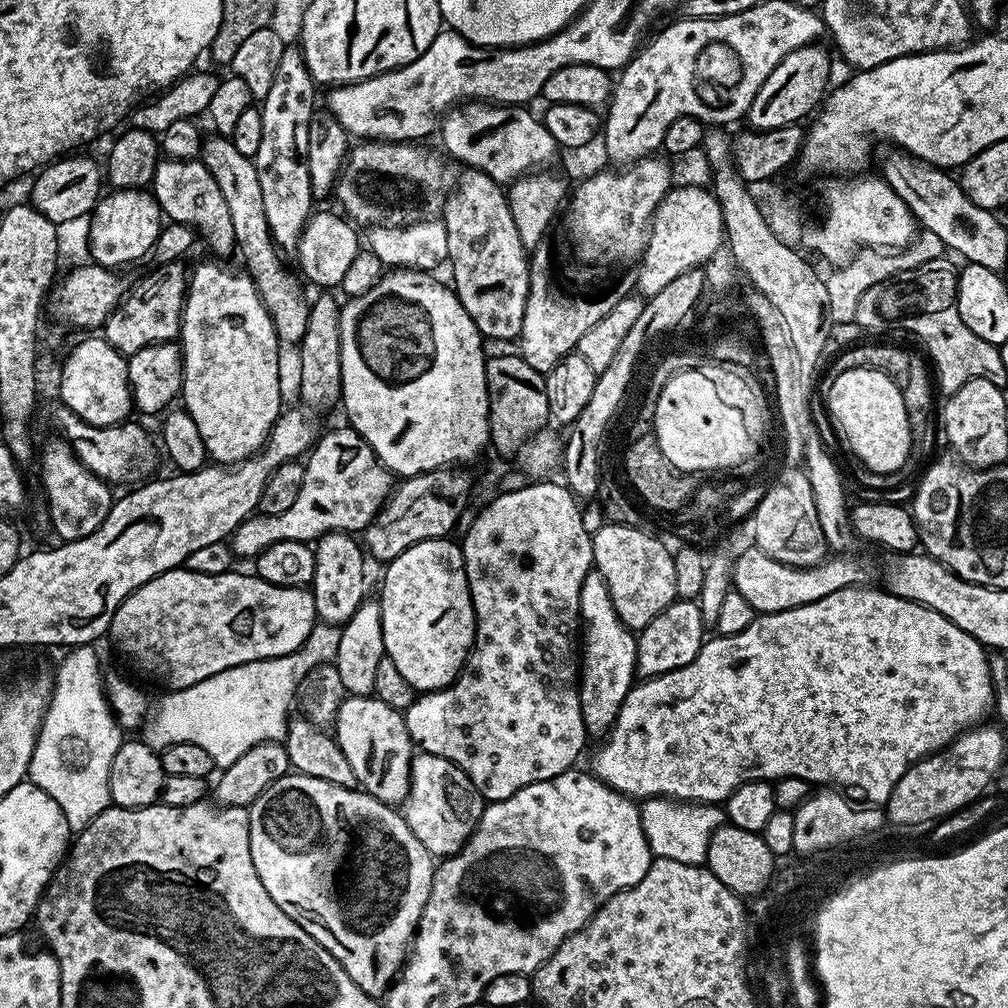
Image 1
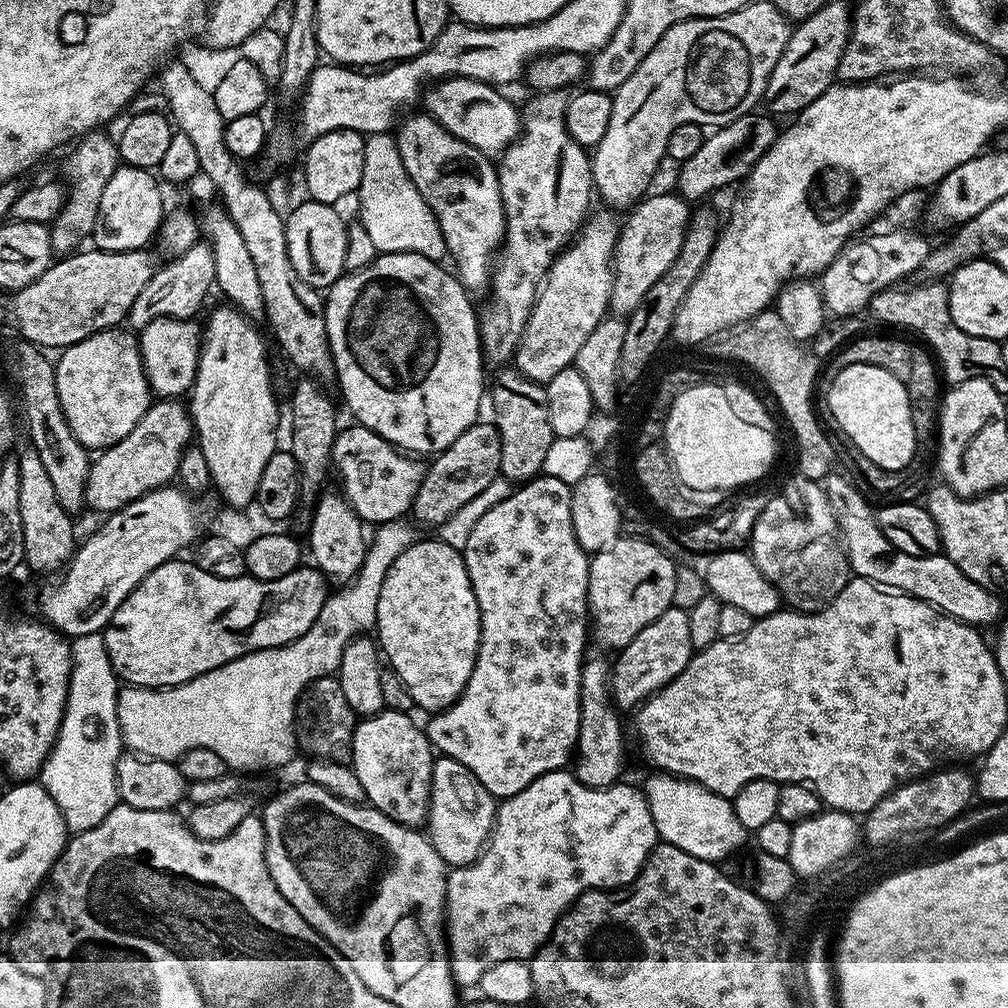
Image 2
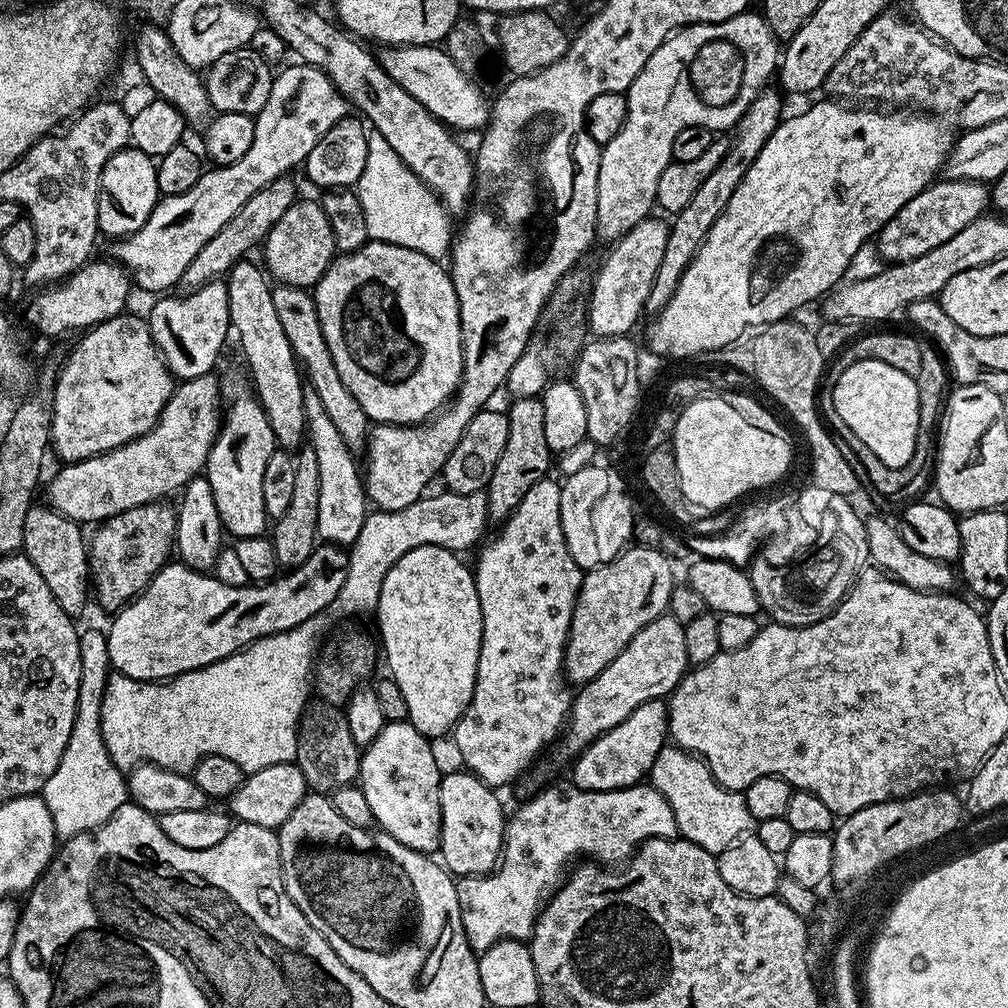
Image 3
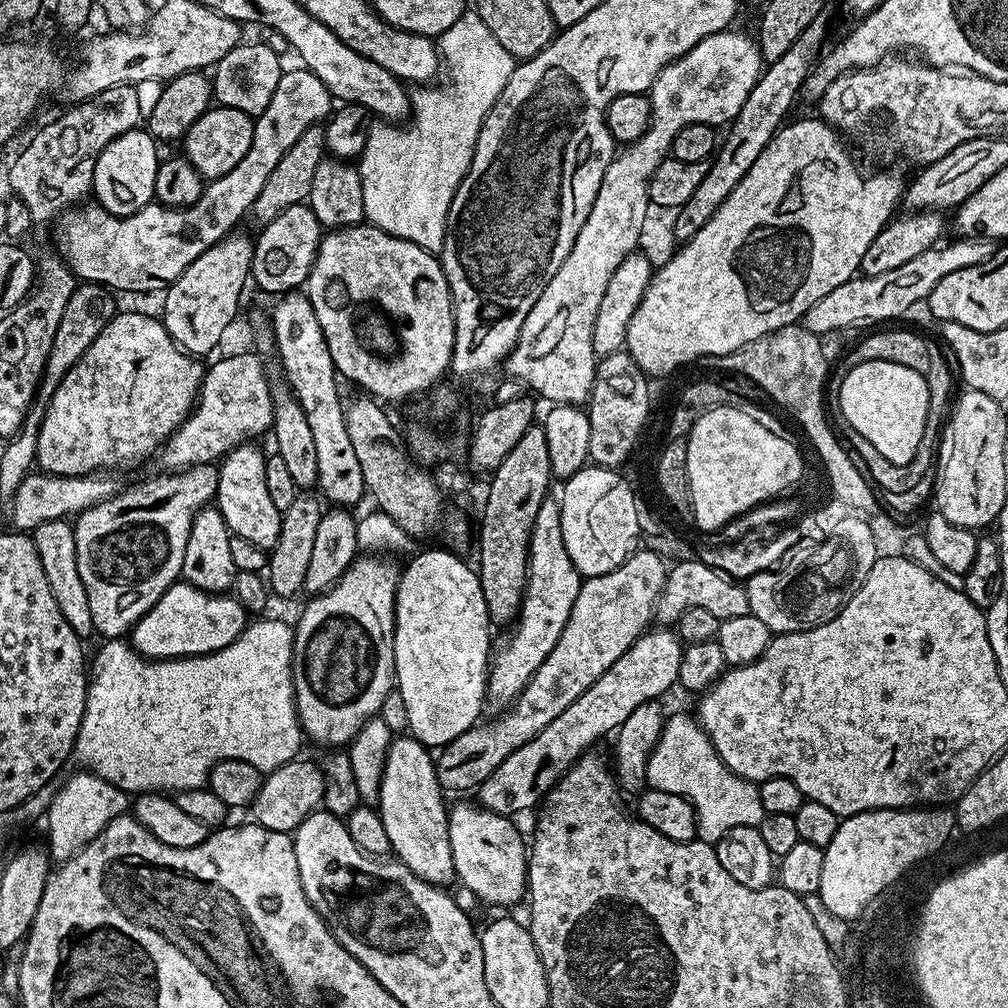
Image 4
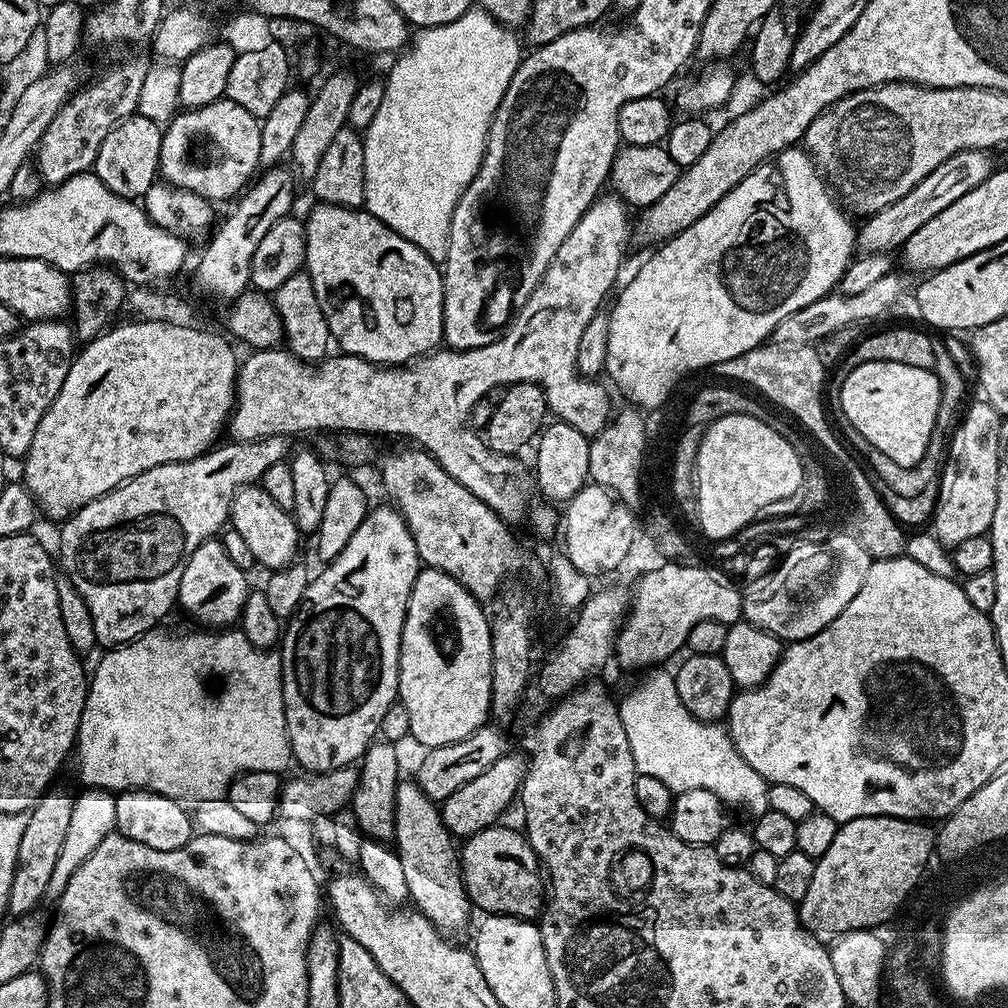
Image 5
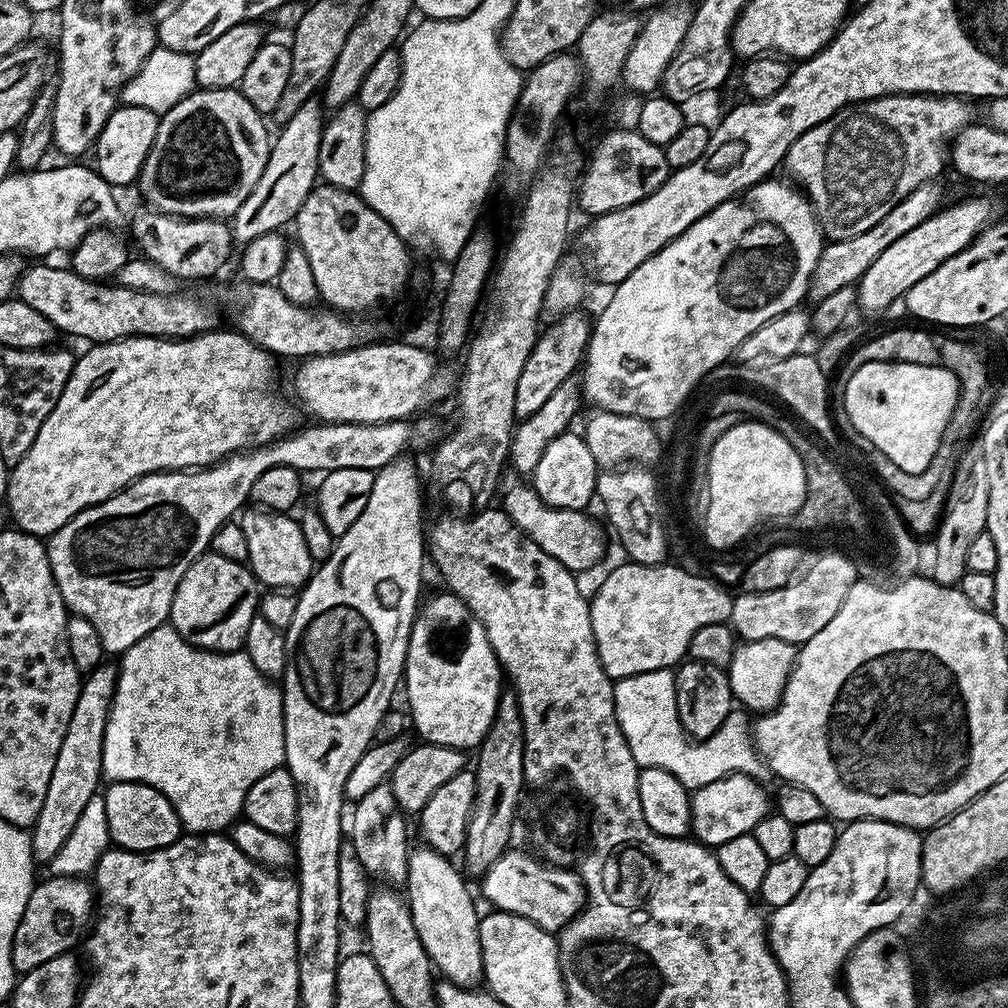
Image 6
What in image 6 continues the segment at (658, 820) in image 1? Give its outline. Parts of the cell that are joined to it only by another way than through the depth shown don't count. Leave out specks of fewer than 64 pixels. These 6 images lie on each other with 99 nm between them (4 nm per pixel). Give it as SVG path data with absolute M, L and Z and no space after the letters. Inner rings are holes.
M673 669L650 670L646 674L634 674L630 678L615 681L614 706L618 714L618 726L622 726L622 734L630 746L630 754L634 754L634 762L640 765L641 769L661 768L669 771L689 790L701 788L710 782L718 782L723 776L729 775L733 768L743 776L752 776L761 782L769 779L770 773L764 767L764 761L752 742L750 716L747 711L737 711L734 716L736 765L728 761L723 746L718 742L719 739L713 738L707 742L693 742L690 739L678 718L676 678Z

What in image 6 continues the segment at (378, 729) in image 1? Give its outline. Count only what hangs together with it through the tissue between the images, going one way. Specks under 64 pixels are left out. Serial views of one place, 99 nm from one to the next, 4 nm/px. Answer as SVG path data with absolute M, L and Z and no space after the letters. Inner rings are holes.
M420 846L417 852L416 849L409 851L406 899L412 912L414 930L418 930L418 938L422 938L422 946L435 971L439 975L441 972L445 981L460 988L476 988L484 978L480 941L482 916L476 913L476 904L468 889L469 881L462 875L461 869L457 865L456 869L452 863L449 857L427 846Z

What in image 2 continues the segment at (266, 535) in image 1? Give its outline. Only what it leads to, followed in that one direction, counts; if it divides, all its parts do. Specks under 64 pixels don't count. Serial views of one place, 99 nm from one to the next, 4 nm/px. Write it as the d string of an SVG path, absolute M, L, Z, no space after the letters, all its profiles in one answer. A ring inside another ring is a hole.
M357 423L351 427L341 427L337 431L331 456L331 467L335 474L340 475L339 487L344 499L368 526L379 526L407 517L418 494L418 486L422 486L425 465L374 434L374 430Z

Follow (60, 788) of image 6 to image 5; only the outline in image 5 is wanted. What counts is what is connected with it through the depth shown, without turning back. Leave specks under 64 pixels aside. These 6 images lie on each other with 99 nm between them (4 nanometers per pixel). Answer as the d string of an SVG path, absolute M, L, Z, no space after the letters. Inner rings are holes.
M55 790L37 800L27 813L26 830L22 830L22 840L18 842L18 858L14 870L14 882L10 882L8 910L13 917L26 916L37 911L36 908L48 895L50 877L62 850L66 838L66 829L70 826L70 813L73 810L73 797L59 796Z

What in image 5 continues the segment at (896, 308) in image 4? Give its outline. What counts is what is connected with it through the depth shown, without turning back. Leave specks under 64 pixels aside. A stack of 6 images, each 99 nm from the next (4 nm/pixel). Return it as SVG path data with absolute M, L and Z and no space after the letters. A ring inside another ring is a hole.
M893 270L878 278L869 288L862 290L856 295L846 295L840 292L831 292L817 302L810 303L809 306L803 307L802 310L795 311L794 314L788 315L775 328L772 338L778 344L806 345L816 344L828 335L833 334L836 330L843 327L855 325L856 323L865 323L864 320L870 320L882 315L890 309L906 292L913 287L914 281L911 278Z

